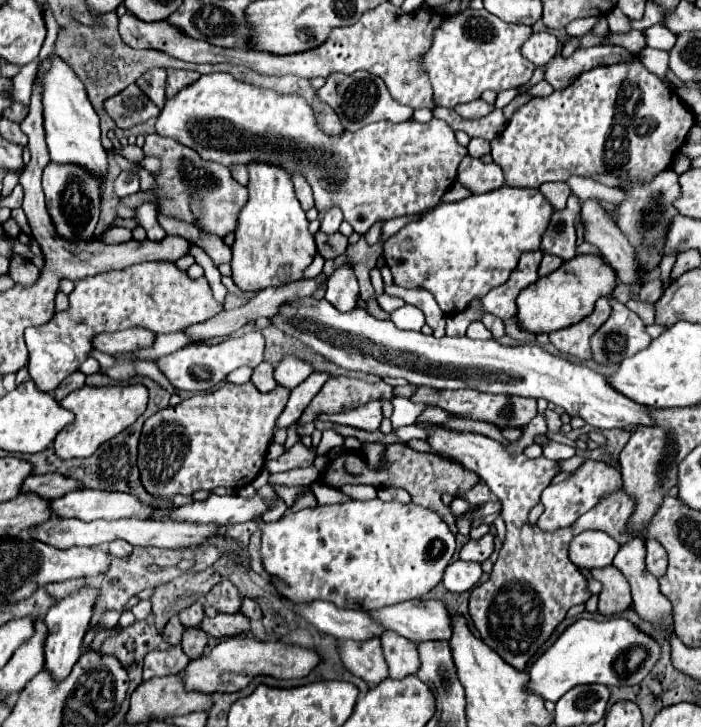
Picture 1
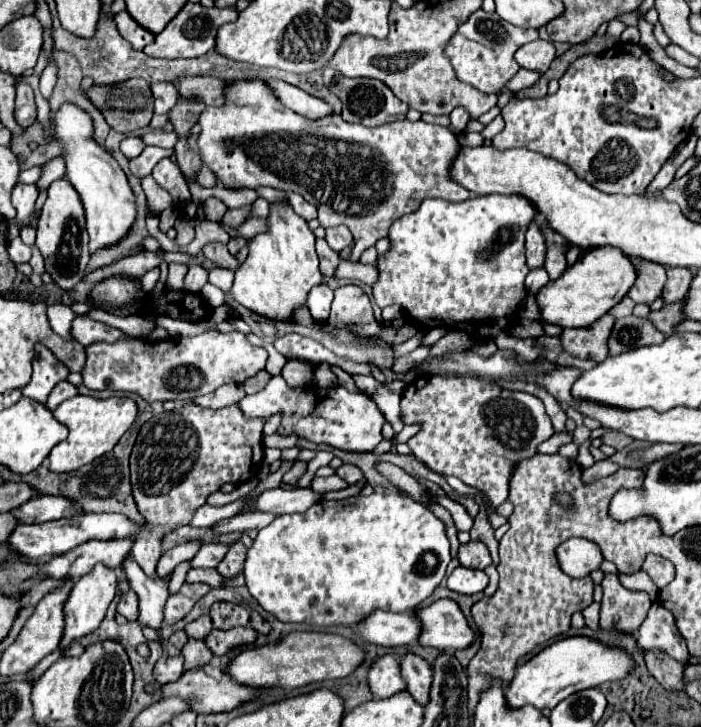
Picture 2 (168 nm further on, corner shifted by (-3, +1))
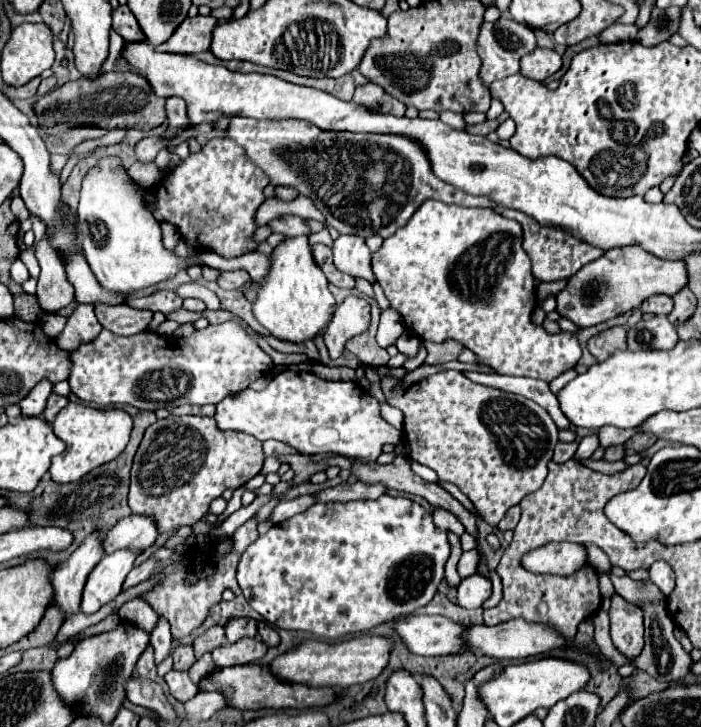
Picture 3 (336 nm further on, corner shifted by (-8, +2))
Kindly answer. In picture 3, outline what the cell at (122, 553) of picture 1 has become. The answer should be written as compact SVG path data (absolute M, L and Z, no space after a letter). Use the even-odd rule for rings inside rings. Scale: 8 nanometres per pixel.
M159 618L157 622L157 628L151 632L151 646L155 648L155 664L163 662L169 654L171 654L171 630L169 630L169 624L167 620Z

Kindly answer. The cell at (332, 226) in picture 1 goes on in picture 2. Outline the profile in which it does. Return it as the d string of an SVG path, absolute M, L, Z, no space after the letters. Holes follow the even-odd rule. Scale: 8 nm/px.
M338 225L334 229L326 229L326 241L334 251L340 253L346 245L352 243L352 233L344 225Z

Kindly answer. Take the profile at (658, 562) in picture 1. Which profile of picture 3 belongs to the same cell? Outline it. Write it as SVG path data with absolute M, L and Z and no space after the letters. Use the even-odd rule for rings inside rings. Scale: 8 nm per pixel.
M659 560L659 562L655 562L655 564L649 568L649 572L651 572L651 582L653 582L665 596L669 596L669 594L673 592L673 588L675 588L675 574L673 574L671 566L669 566L667 562Z

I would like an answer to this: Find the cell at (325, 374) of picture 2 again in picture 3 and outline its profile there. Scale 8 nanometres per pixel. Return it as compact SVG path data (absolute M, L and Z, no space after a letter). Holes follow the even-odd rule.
M349 296L337 306L333 320L325 330L325 346L329 358L335 360L345 352L345 342L355 334L365 332L369 326L369 302L359 296Z

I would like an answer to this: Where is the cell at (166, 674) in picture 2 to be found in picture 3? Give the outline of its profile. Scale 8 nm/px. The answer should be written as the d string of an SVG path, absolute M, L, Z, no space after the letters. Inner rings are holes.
M171 670L171 672L165 676L165 682L167 682L167 686L169 686L171 696L173 696L177 702L181 702L181 704L187 702L187 700L191 700L191 698L199 692L199 688L191 682L191 678L189 678L187 672Z

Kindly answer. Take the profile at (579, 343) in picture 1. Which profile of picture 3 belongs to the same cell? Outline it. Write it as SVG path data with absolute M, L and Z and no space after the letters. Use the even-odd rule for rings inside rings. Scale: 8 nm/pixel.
M619 326L609 328L589 340L589 352L599 362L609 358L615 350L625 350L625 348L627 348L627 332L625 328L619 328Z

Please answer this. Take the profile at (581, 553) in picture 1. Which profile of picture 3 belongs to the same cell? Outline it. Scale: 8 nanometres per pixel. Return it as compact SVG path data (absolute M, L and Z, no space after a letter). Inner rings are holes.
M551 542L535 550L529 550L521 564L525 570L535 574L559 574L571 576L587 562L587 550L573 542Z

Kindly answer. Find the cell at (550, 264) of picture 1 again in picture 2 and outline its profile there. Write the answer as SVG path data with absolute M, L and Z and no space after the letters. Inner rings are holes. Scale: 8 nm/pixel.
M534 269L526 277L526 291L532 293L532 295L536 295L548 281L550 281L550 277L548 277L546 269Z

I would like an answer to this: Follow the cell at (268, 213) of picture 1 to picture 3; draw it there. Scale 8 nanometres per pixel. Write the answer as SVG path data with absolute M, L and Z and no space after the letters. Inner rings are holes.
M297 236L297 238L287 238L283 244L279 244L273 250L273 266L271 272L260 280L260 286L257 290L257 299L253 303L253 314L255 318L279 340L285 342L305 342L313 340L315 336L323 334L327 324L331 322L331 316L335 312L335 298L327 288L327 278L323 276L321 268L315 264L311 246L307 242L307 236Z

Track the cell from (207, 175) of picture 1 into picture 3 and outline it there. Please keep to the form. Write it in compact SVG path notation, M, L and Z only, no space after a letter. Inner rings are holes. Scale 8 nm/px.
M283 216L283 218L277 218L277 220L271 220L269 226L273 228L273 232L281 232L285 234L285 228L287 228L287 234L289 238L293 236L309 236L311 230L307 226L307 220L299 218L299 216Z

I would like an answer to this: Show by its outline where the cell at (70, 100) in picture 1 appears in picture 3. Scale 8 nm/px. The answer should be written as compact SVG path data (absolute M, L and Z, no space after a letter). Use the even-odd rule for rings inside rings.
M117 158L99 160L99 166L87 174L83 180L77 214L85 258L99 286L109 292L131 294L169 280L179 270L195 264L203 264L215 270L247 270L255 282L259 282L267 274L267 268L271 268L271 256L261 252L249 252L245 256L227 260L213 252L197 252L193 258L179 258L173 252L165 250L159 222L155 222L153 214L149 212L143 190L119 166Z

